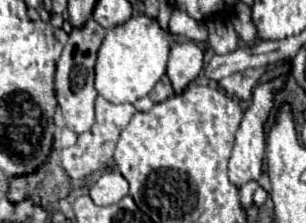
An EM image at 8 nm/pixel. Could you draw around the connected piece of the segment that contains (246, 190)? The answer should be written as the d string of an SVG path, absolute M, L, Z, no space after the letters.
M258 181L244 183L244 185L240 187L240 199L242 199L242 205L244 205L244 207L250 207L250 205L252 205L252 195L254 195L256 187L258 187Z

